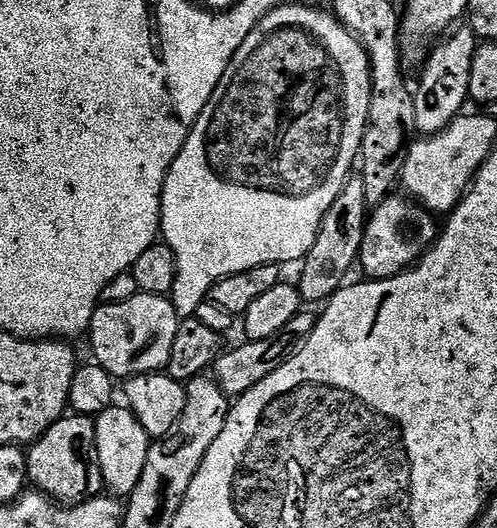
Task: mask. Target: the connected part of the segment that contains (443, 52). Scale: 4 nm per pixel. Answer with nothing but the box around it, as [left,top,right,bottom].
[414,25,477,136]

